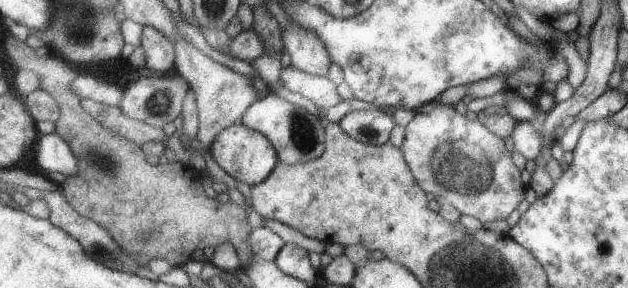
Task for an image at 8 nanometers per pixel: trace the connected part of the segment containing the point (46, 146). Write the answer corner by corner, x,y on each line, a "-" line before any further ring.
60,133
40,135
36,143
36,162
46,173
60,172
68,177
79,174
80,161
72,145

